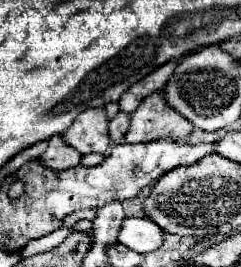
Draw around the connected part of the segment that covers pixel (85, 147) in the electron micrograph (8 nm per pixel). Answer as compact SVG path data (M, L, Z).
M99 107L87 109L61 135L61 139L67 145L71 145L73 149L77 149L81 155L105 153L111 145L111 141L107 139L107 123L109 123L109 119L107 119L103 107L101 109Z

